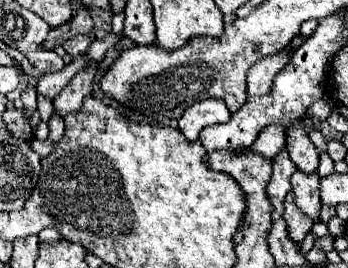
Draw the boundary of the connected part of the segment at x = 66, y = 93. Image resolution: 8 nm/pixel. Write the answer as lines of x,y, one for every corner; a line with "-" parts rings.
95,63
87,67
83,73
77,73
71,83
53,99
53,109
61,119
65,119
69,113
77,113
81,109
83,99
91,93
91,83
93,83
93,71

